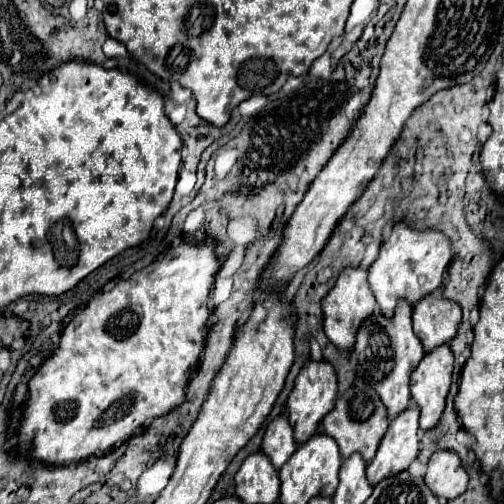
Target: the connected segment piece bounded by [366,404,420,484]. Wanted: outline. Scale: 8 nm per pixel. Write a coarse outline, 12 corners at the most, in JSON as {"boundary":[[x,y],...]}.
{"boundary":[[410,404],[366,468],[370,484],[406,470],[418,456],[418,406]]}

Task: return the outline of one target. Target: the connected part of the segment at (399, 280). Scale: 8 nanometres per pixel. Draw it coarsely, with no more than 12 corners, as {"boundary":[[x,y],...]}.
{"boundary":[[392,226],[368,268],[380,310],[442,284],[452,248],[436,228]]}

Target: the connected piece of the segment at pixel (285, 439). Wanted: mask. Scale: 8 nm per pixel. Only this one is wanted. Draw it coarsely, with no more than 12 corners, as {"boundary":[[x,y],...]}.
{"boundary":[[286,414],[266,426],[262,452],[280,468],[296,440]]}

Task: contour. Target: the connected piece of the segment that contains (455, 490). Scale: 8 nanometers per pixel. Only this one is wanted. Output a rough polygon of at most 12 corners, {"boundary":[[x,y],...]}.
{"boundary":[[454,450],[432,454],[424,480],[446,500],[468,486]]}

